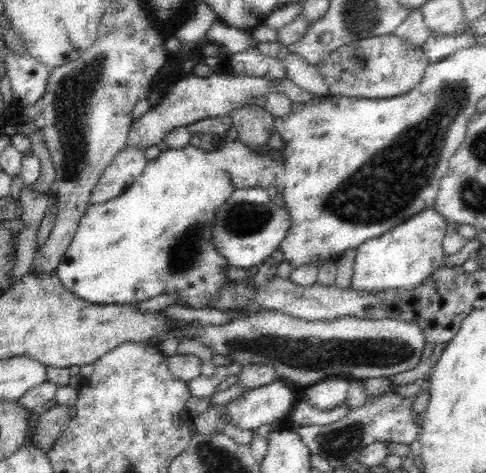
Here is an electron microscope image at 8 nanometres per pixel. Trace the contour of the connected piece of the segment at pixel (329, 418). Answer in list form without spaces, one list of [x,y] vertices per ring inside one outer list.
[[[308,401],[296,402],[292,406],[287,423],[293,427],[311,425],[325,426],[326,424],[342,420],[350,410],[351,408],[345,402],[335,406],[332,410],[318,410],[314,408],[312,403],[308,403]]]

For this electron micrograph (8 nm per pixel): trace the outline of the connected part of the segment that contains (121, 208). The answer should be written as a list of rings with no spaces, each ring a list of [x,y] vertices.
[[[188,143],[184,148],[169,148],[160,152],[157,158],[149,160],[145,166],[144,172],[127,188],[120,196],[108,200],[102,204],[89,204],[80,219],[78,228],[74,232],[72,242],[68,250],[64,252],[64,258],[60,260],[58,268],[54,270],[64,289],[68,289],[74,296],[86,300],[91,304],[128,304],[144,302],[151,300],[159,295],[168,295],[169,293],[178,293],[182,295],[182,300],[178,305],[193,309],[205,309],[211,306],[211,301],[216,295],[220,295],[222,288],[230,284],[230,278],[226,276],[226,268],[229,267],[228,261],[216,253],[216,247],[212,243],[212,226],[216,220],[216,210],[228,200],[228,196],[234,192],[234,185],[230,181],[230,175],[225,171],[217,171],[214,166],[208,163],[206,159],[207,151],[196,148]]]

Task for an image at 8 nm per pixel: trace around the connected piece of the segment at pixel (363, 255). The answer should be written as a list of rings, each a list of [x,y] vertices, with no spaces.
[[[432,206],[417,212],[402,224],[392,227],[374,239],[368,239],[357,248],[354,260],[350,289],[355,292],[384,292],[384,289],[396,291],[408,290],[424,282],[437,268],[445,262],[446,254],[442,248],[442,240],[447,233],[449,222]]]

